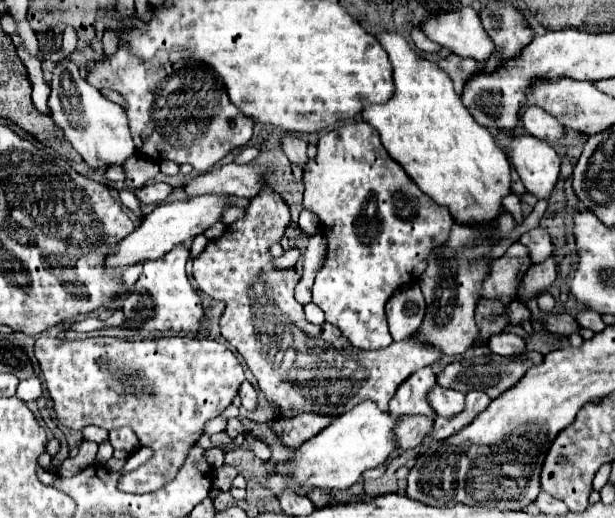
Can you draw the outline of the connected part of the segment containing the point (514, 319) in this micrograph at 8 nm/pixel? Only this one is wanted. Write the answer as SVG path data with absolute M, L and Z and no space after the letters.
M512 301L506 315L510 315L510 325L522 325L524 321L532 321L530 309L520 301Z

